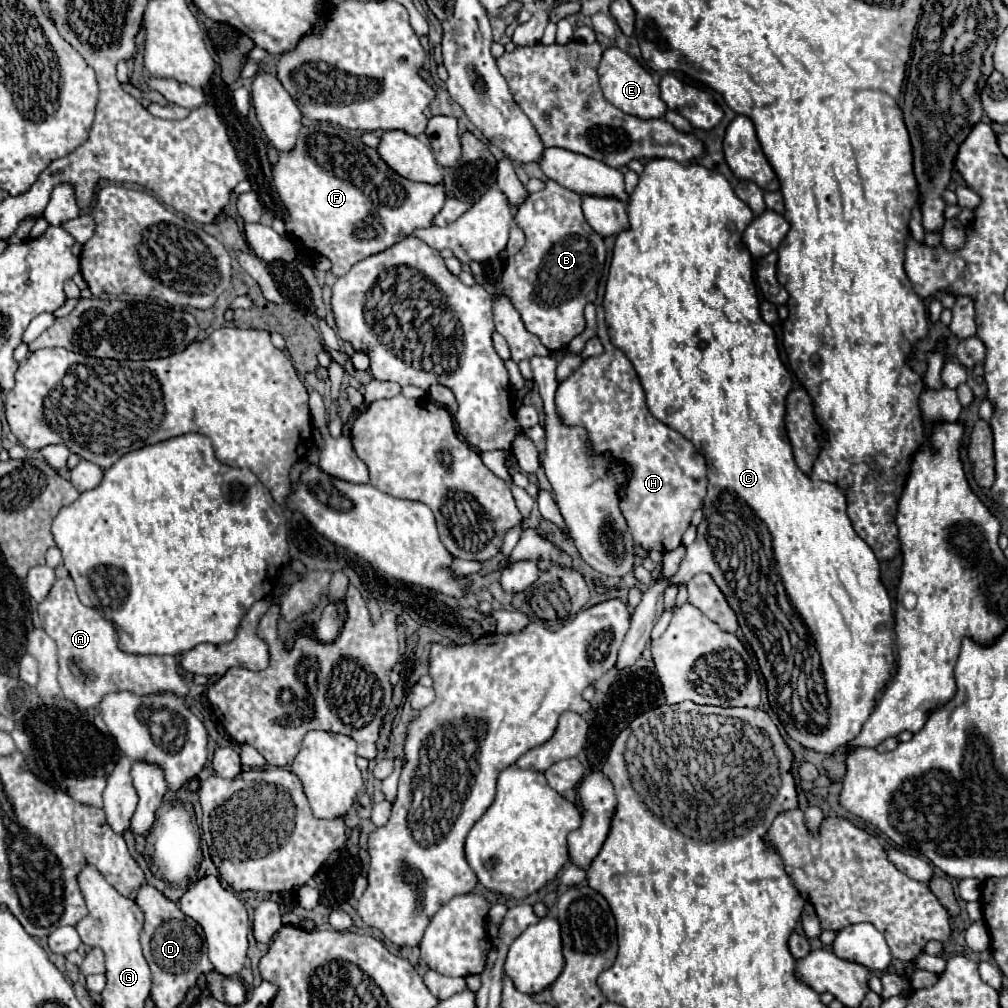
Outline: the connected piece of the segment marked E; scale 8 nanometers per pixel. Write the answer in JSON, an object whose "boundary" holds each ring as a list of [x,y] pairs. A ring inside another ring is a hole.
{"boundary":[[[607,48],[603,52],[601,64],[599,64],[599,82],[605,98],[615,108],[619,108],[629,116],[637,116],[641,120],[655,120],[655,118],[663,118],[667,112],[667,104],[661,100],[659,86],[653,82],[651,74],[639,62],[635,62],[627,52],[619,48]]]}

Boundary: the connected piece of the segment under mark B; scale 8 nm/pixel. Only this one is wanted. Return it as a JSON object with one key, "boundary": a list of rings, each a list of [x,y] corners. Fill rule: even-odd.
{"boundary":[[[547,180],[543,190],[527,196],[527,200],[519,206],[515,214],[515,222],[525,232],[527,242],[515,256],[509,258],[507,268],[503,272],[501,290],[521,314],[525,328],[531,334],[535,334],[547,350],[567,348],[567,344],[585,328],[585,318],[583,318],[585,304],[595,302],[597,296],[597,284],[603,276],[607,258],[603,238],[587,224],[581,210],[581,196],[555,184],[553,180]]]}

